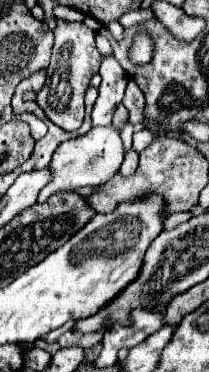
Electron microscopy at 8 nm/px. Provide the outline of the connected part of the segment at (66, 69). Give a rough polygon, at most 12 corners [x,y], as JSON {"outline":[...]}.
{"outline":[[58,18],[36,100],[62,130],[84,120],[102,56],[96,32]]}

